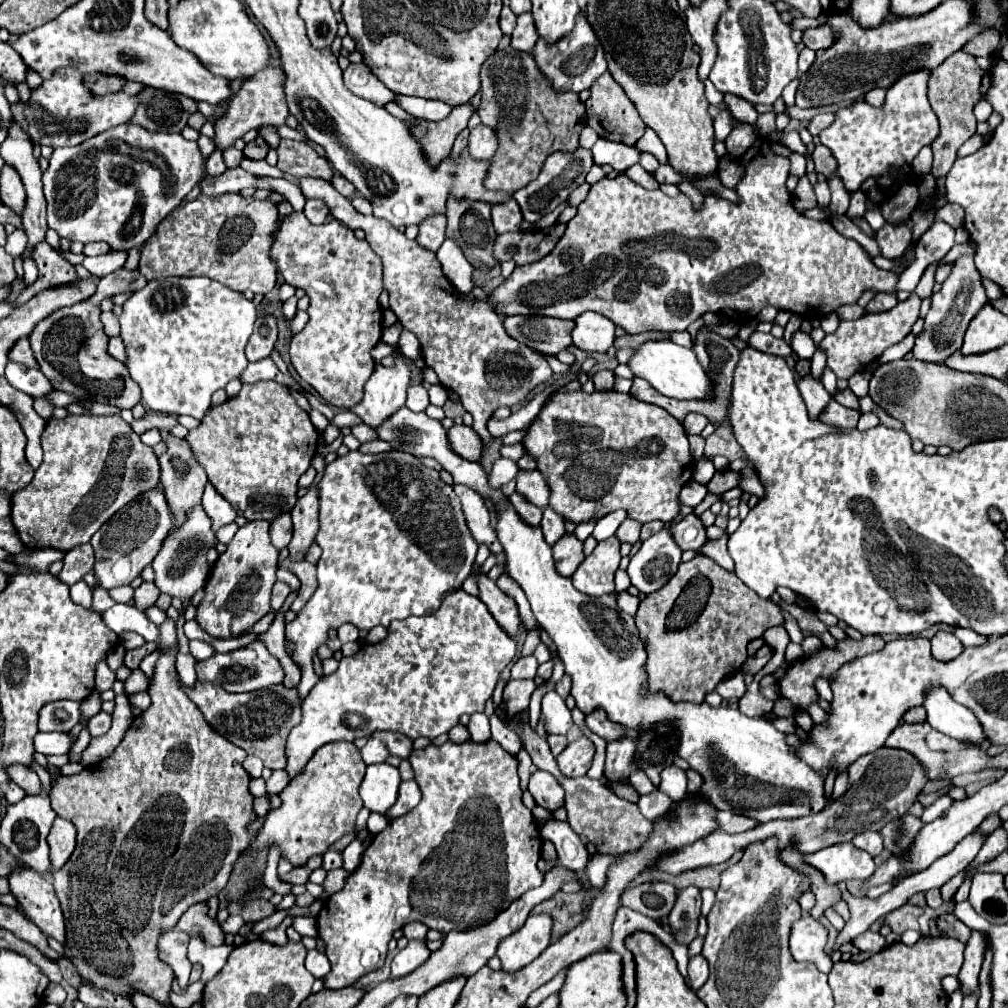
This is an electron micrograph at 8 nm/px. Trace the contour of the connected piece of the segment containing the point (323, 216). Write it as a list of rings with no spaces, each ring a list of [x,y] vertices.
[[[307,199],[305,203],[305,217],[315,223],[315,225],[321,225],[327,221],[327,215],[329,215],[329,209],[325,205],[325,201],[319,201],[319,199]]]

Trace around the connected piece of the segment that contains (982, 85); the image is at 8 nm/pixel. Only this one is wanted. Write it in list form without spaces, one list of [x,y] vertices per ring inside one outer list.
[[[965,51],[953,53],[951,57],[947,57],[947,61],[943,61],[943,65],[939,65],[939,69],[931,71],[929,103],[935,115],[939,117],[941,125],[941,135],[933,143],[933,169],[931,169],[933,177],[945,177],[953,161],[957,159],[957,149],[967,141],[967,137],[975,135],[977,119],[973,115],[973,107],[985,97],[987,89],[989,89],[989,71],[983,71],[977,65],[975,57]]]

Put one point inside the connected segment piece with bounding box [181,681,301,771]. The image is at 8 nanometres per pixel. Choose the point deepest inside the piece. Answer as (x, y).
(259, 722)

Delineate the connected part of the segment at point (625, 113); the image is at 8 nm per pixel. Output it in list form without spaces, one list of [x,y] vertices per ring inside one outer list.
[[[603,73],[593,83],[591,97],[585,101],[585,107],[587,107],[587,125],[591,129],[595,129],[601,139],[605,137],[605,139],[611,139],[611,141],[621,141],[625,145],[635,145],[647,129],[643,119],[639,117],[635,105],[631,105],[629,97],[623,93],[619,83],[609,73]]]

